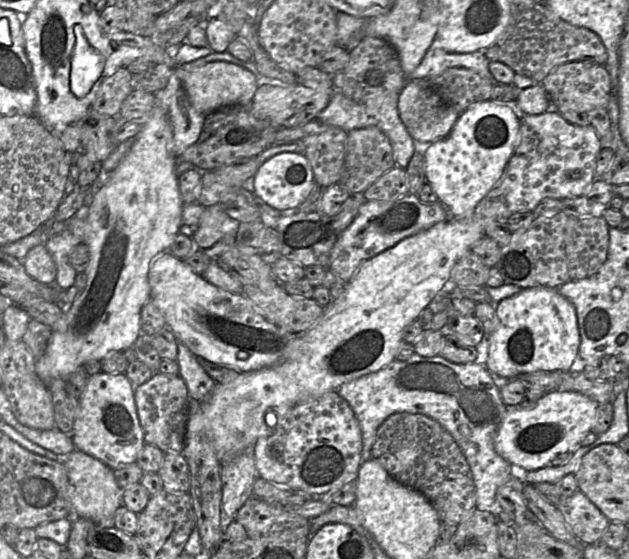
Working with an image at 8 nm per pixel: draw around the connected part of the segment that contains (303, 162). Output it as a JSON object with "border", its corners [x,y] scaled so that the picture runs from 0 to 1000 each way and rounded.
{"border":[[[450,272],[418,290],[399,324],[399,343],[432,372],[448,377],[474,370],[499,326],[494,297],[482,274]]]}

